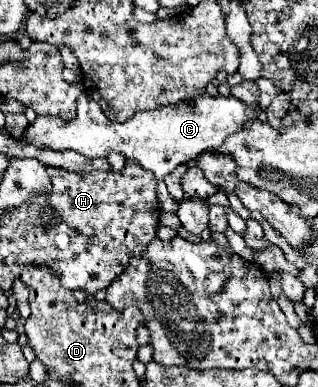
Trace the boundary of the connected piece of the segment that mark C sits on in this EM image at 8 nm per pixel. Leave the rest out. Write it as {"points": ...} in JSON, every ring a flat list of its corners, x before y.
{"points":[[88,92,78,96,78,114,74,120,66,122,56,116,38,116,30,122,22,136,18,138,24,144,32,144,36,148,50,148,54,152,74,150,86,158,106,158,110,152,122,154,126,160,136,160,142,168,152,170,158,180,164,180,178,164,194,160,200,152,218,148,226,136,242,130,248,122,244,102,234,96,196,96,194,106,176,104,160,110,138,112,124,124,112,122,104,116,98,102,90,98]]}

